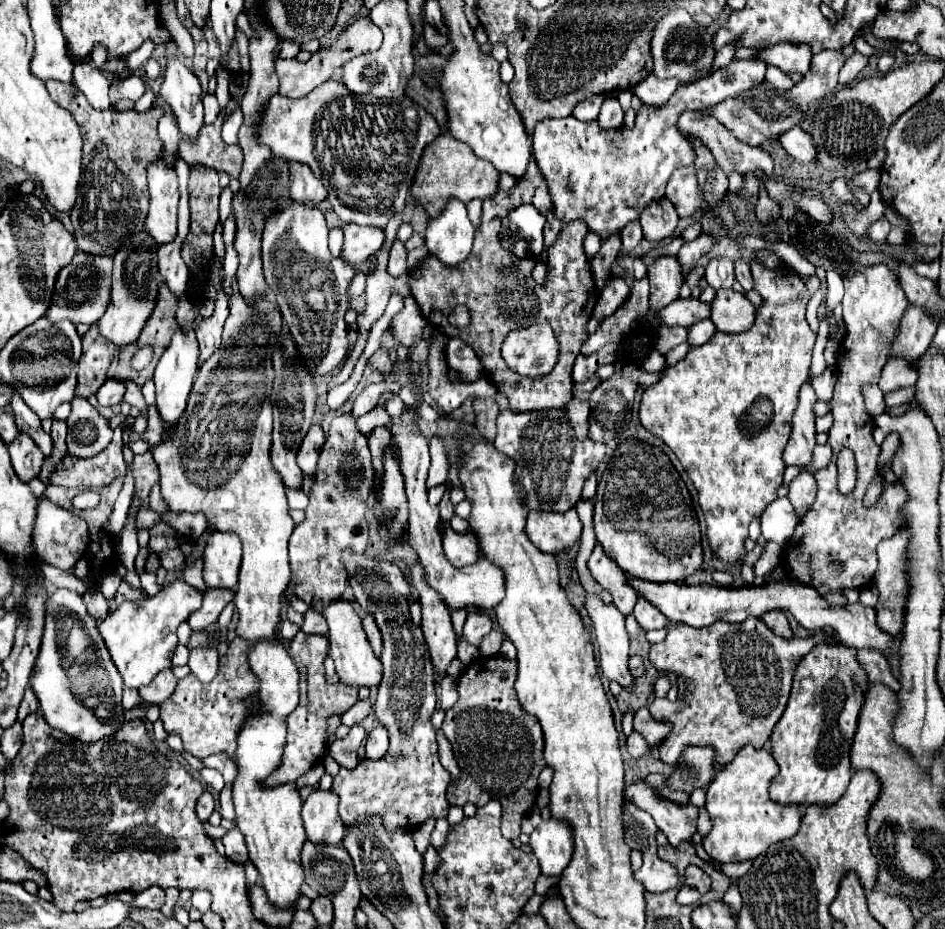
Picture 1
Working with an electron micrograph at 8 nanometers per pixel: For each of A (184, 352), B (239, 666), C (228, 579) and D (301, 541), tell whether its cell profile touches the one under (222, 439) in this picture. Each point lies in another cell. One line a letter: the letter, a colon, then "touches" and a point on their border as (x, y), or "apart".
A: touches (186, 402)
B: touches (256, 691)
C: touches (242, 551)
D: touches (288, 556)

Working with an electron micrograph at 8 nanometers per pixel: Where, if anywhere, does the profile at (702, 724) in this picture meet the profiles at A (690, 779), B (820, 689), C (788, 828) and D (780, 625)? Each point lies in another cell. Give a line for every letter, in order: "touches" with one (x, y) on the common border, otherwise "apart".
A: touches (698, 745)
B: touches (792, 682)
C: touches (739, 750)
D: touches (773, 631)

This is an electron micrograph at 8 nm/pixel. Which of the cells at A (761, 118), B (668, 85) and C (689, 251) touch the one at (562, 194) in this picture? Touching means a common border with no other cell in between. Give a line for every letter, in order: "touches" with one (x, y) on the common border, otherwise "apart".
A: touches (733, 97)
B: touches (669, 96)
C: apart

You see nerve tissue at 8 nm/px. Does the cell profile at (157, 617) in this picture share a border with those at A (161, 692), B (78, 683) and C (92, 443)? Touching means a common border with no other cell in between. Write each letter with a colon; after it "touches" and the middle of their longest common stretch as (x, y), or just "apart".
A: touches (154, 677)
B: touches (111, 656)
C: apart

